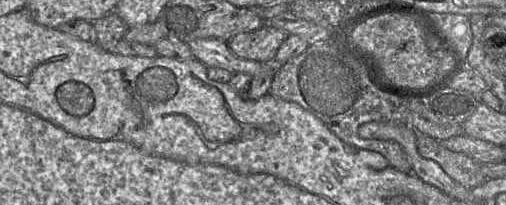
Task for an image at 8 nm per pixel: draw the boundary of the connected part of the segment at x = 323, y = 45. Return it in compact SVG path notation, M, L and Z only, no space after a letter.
M333 34L326 40L309 45L303 53L277 67L270 94L299 104L319 118L332 133L348 145L377 152L396 170L405 174L412 173L408 158L398 142L363 139L358 135L358 128L372 121L400 122L410 126L410 99L377 89L370 82L364 68L339 49Z

